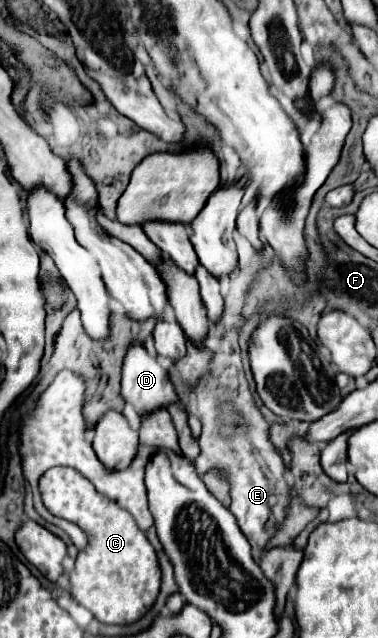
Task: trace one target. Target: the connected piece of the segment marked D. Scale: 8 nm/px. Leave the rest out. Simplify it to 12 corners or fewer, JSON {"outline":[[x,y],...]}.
{"outline":[[141,344],[125,356],[121,396],[139,416],[181,404],[167,368]]}

